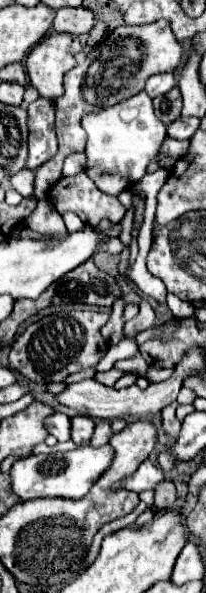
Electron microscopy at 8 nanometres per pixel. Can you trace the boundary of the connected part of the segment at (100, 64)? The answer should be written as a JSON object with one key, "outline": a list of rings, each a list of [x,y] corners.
{"outline":[[[165,19],[139,27],[121,25],[115,31],[111,31],[97,47],[93,47],[87,59],[65,75],[65,95],[55,99],[55,115],[57,115],[55,127],[57,127],[59,151],[45,165],[41,165],[41,169],[35,171],[33,195],[37,199],[47,199],[49,189],[61,179],[61,167],[65,157],[85,149],[83,127],[81,127],[81,117],[85,113],[99,113],[101,109],[113,107],[133,97],[135,93],[143,91],[145,81],[151,75],[175,71],[179,61],[181,61],[181,45],[173,37],[169,21]]]}

